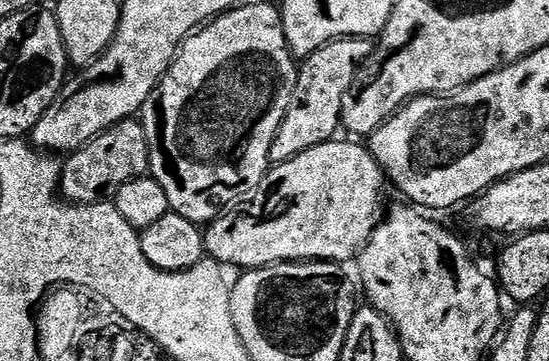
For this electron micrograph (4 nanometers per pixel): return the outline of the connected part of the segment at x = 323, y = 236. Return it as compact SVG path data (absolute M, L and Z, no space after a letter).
M340 139L324 141L321 145L316 145L299 155L295 155L290 161L282 161L274 164L259 183L259 187L248 199L226 208L215 220L208 222L204 226L206 254L216 260L222 267L234 265L237 271L278 265L281 261L335 261L345 263L348 257L350 259L356 258L361 250L365 248L365 244L369 242L371 235L377 230L378 224L382 220L383 208L381 209L381 200L385 197L387 178L385 172L379 167L377 160L373 158L372 153L369 152L364 144L358 143L353 139L345 140L349 141L340 141Z

